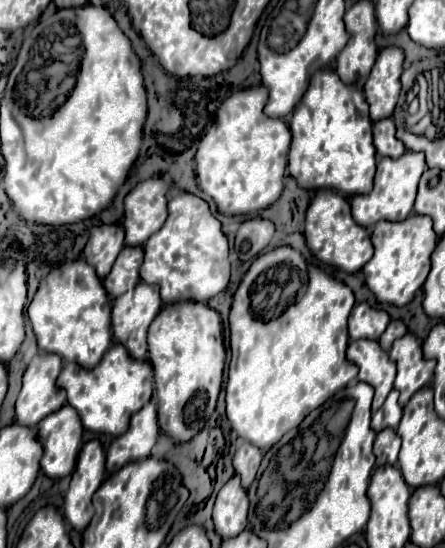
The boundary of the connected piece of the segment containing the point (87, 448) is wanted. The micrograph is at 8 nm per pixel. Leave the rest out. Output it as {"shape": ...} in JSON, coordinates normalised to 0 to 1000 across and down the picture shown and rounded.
{"shape":[[[218,801],[187,812],[155,896],[146,903],[142,936],[169,969],[191,969],[209,943],[204,911],[236,870],[236,823]]]}

